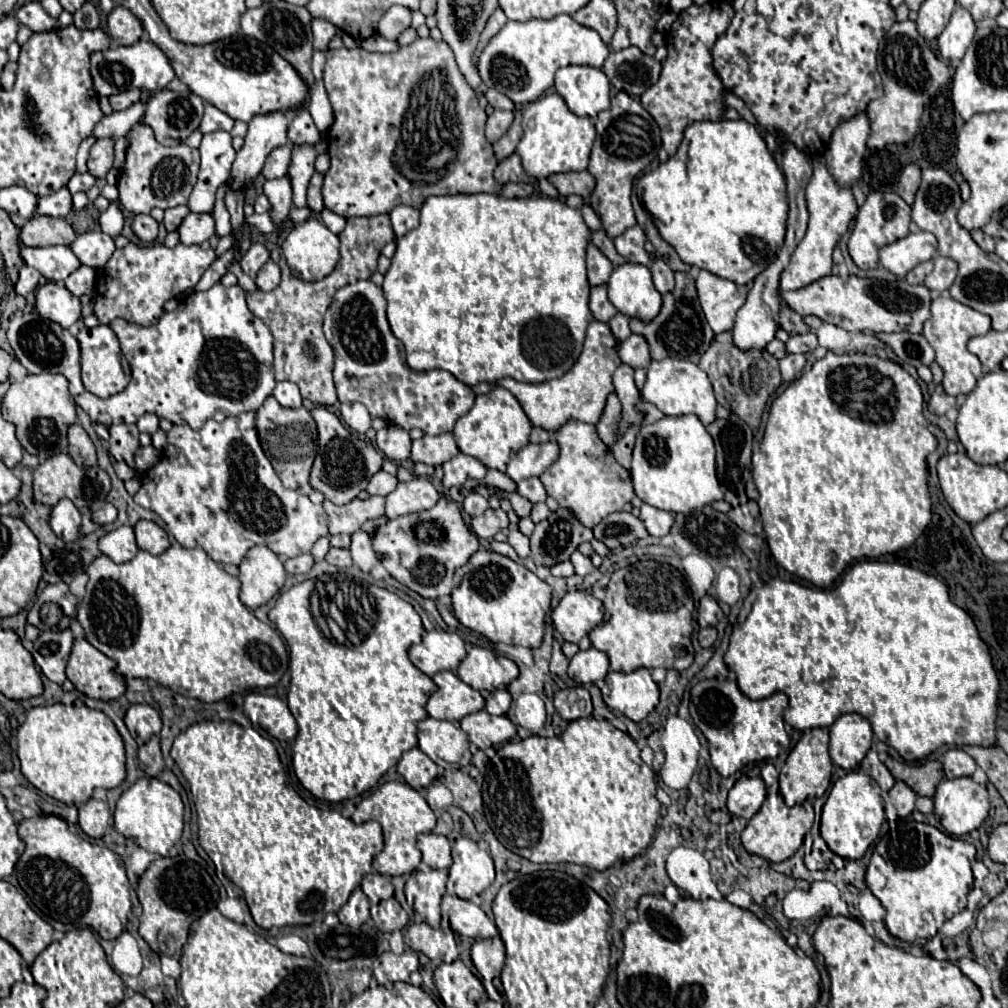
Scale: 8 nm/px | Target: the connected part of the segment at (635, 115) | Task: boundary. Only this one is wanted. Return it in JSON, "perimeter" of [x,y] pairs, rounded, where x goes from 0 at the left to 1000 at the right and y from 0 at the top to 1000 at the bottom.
{"perimeter":[[[613,91],[607,99],[607,105],[593,113],[591,129],[593,135],[583,163],[583,171],[591,177],[591,187],[585,194],[585,202],[597,218],[597,226],[601,228],[601,232],[605,236],[613,236],[631,222],[625,202],[627,181],[653,155],[653,149],[657,145],[655,127],[631,99],[627,99],[619,91]]]}

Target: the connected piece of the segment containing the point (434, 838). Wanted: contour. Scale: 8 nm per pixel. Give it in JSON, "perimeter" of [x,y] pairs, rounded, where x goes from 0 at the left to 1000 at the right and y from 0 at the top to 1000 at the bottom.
{"perimeter":[[[417,827],[415,841],[419,845],[419,855],[427,861],[446,861],[448,849],[446,849],[446,835],[442,829],[435,827]]]}

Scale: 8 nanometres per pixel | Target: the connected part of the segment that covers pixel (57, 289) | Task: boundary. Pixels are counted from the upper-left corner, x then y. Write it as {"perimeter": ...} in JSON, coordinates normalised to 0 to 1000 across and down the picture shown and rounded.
{"perimeter":[[[46,280],[38,286],[36,308],[42,315],[48,315],[63,325],[69,325],[79,317],[79,298],[56,280]]]}

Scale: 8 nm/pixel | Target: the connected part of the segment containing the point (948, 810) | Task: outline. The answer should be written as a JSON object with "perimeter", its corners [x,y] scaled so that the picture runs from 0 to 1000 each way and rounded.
{"perimeter":[[[956,770],[956,772],[946,772],[946,774],[935,774],[929,780],[927,802],[929,802],[927,808],[937,819],[937,823],[944,829],[954,829],[968,823],[976,815],[982,804],[982,794],[980,794],[980,786],[976,778],[968,778],[964,772]]]}

